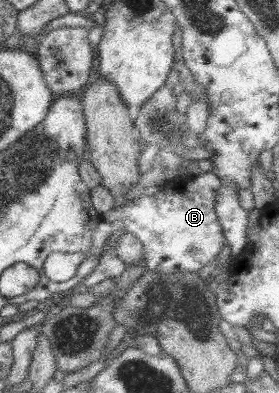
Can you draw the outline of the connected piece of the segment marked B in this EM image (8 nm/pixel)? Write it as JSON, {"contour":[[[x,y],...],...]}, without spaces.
{"contour":[[[211,172],[196,173],[196,176],[179,175],[173,183],[165,186],[164,194],[143,195],[133,201],[125,201],[101,215],[101,223],[92,232],[89,253],[52,251],[42,265],[44,275],[56,282],[73,278],[82,260],[88,254],[100,257],[108,236],[121,229],[136,236],[143,245],[146,271],[158,276],[174,276],[178,272],[196,273],[216,259],[226,242],[215,212],[216,196],[221,187],[222,182]]]}

